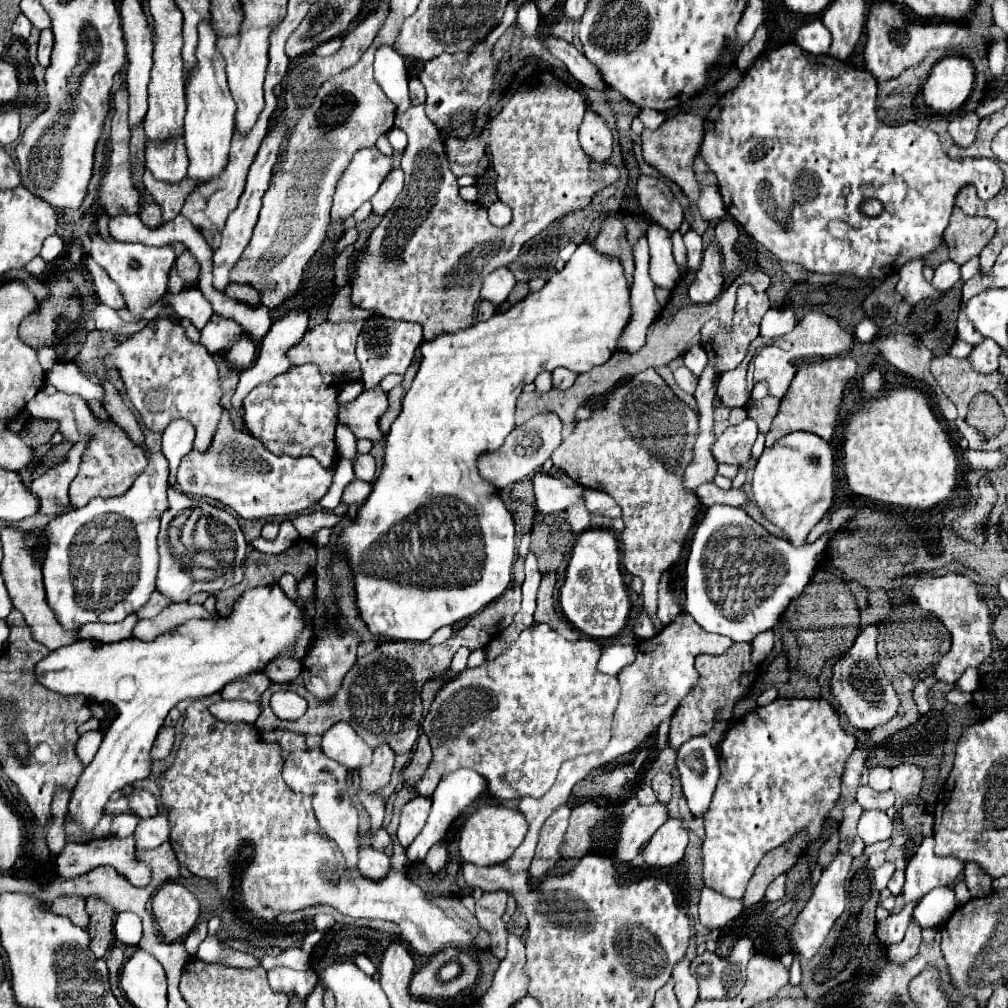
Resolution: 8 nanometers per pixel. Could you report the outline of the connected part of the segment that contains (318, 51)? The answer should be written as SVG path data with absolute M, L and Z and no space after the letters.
M333 38L333 40L327 40L327 42L319 44L317 48L313 48L313 54L315 54L315 56L329 56L329 54L333 54L339 46L341 46L341 38Z

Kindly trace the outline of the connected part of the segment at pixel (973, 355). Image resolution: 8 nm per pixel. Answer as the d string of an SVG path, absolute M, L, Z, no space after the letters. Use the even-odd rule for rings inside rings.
M985 338L981 344L975 344L973 350L969 352L967 360L971 364L971 368L975 368L975 372L979 374L989 374L989 372L995 372L999 362L999 344L991 338Z

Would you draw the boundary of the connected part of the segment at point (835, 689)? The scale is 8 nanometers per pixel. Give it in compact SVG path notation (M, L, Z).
M877 624L865 626L855 644L851 646L851 650L833 666L831 676L831 696L835 700L837 712L841 712L847 718L847 722L859 730L873 730L875 726L889 722L899 708L899 696L895 694L893 686L889 684L885 672L877 662L877 636Z

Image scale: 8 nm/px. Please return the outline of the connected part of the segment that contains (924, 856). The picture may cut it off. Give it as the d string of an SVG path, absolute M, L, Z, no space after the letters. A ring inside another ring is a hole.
M933 838L923 840L917 854L909 860L902 896L905 904L923 898L932 889L955 884L963 862L953 858L939 858L933 852Z

